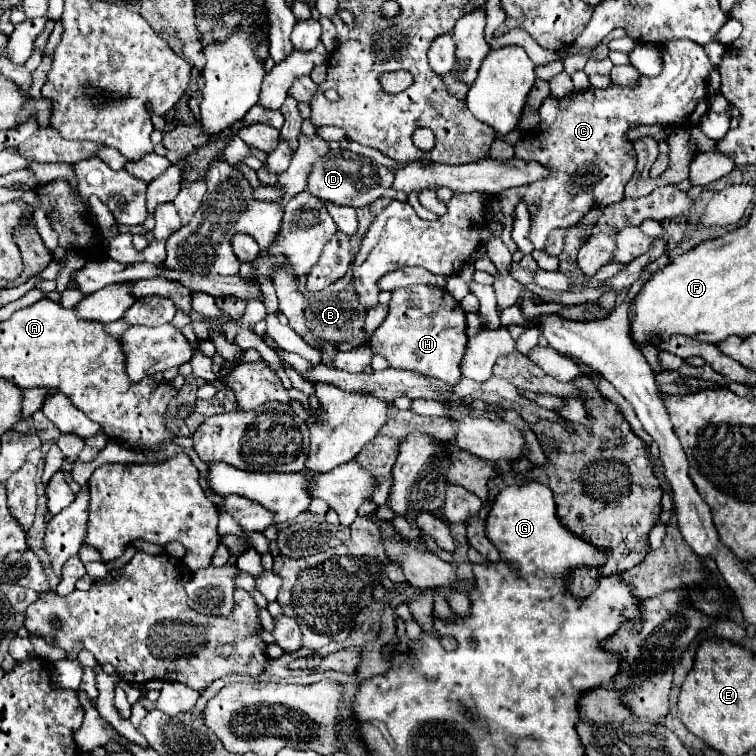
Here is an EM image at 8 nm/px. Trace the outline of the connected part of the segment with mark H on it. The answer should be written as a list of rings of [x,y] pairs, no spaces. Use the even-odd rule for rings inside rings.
[[[428,285],[394,289],[388,317],[376,333],[372,333],[368,343],[372,351],[382,355],[394,369],[416,371],[448,385],[456,385],[460,381],[460,359],[468,343],[466,315],[446,289]]]

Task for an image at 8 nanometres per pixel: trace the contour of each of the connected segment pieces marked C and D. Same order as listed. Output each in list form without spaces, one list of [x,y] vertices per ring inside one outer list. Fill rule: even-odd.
[[[674,39],[674,41],[668,41],[662,45],[660,55],[662,55],[662,71],[656,77],[640,75],[640,79],[634,85],[610,83],[606,89],[596,89],[590,85],[586,91],[572,91],[570,95],[566,95],[562,99],[546,97],[538,111],[540,123],[532,131],[526,131],[520,137],[520,141],[514,145],[516,159],[536,161],[550,171],[550,175],[544,179],[538,179],[538,181],[522,185],[522,187],[512,187],[512,189],[506,189],[506,191],[500,191],[494,195],[500,203],[502,215],[510,215],[510,217],[514,217],[516,205],[520,201],[524,201],[526,205],[536,205],[536,213],[530,217],[532,219],[530,241],[532,241],[534,249],[544,249],[546,237],[552,229],[572,227],[592,207],[604,207],[604,205],[624,199],[624,187],[630,181],[632,173],[636,171],[634,147],[626,137],[626,131],[630,127],[664,125],[664,127],[692,129],[706,115],[706,111],[700,111],[700,109],[704,105],[708,105],[706,85],[708,85],[708,71],[712,69],[712,63],[706,57],[702,45],[692,43],[690,39]]]
[[[336,155],[332,159],[324,157],[308,173],[308,191],[320,201],[350,205],[350,207],[366,207],[388,193],[388,189],[392,187],[392,175],[394,173],[384,165],[368,163],[364,157],[356,157],[352,163],[350,155]]]

